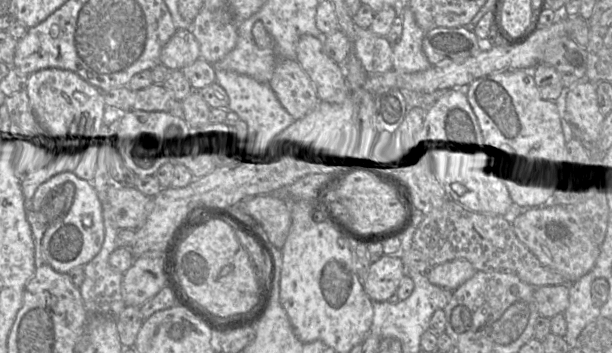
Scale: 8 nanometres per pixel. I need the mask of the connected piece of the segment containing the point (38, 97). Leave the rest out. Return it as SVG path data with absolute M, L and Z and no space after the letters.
M47 68L27 77L26 92L31 110L57 151L84 154L98 141L105 109L102 92L72 71Z

